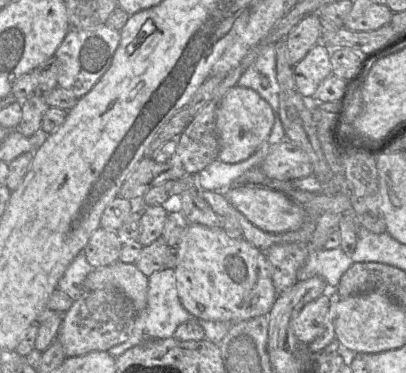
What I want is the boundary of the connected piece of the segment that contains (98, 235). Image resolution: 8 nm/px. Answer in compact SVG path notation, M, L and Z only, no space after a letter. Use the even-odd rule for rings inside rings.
M100 226L92 233L83 252L88 263L97 268L119 261L122 246L117 230L108 230Z

